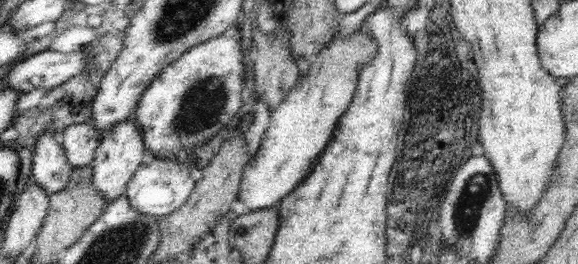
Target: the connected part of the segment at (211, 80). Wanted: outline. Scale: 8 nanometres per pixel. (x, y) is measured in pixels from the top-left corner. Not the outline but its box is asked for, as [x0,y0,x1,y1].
[133,36,245,158]

